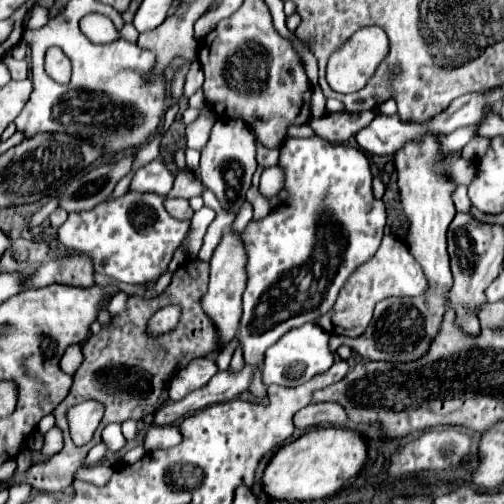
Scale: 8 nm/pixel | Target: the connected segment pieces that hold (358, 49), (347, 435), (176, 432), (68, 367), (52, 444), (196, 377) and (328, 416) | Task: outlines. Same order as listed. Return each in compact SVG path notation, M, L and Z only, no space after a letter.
M368 26L358 30L342 48L332 52L330 56L330 62L326 66L326 80L330 88L336 92L358 92L368 82L368 78L372 76L380 60L386 56L386 52L388 52L388 38L382 32L382 28Z
M318 428L282 444L266 464L262 492L268 500L310 502L336 494L366 464L366 442L358 432L342 428Z
M172 424L172 426L152 426L146 434L146 440L144 440L144 448L146 450L158 450L158 448L170 448L170 446L176 446L178 442L182 440L182 434L180 434L180 428L178 424Z
M72 344L72 346L64 352L64 356L62 356L62 360L60 360L60 368L62 368L66 374L74 374L74 372L78 370L78 366L82 364L82 360L84 360L84 354L82 354L80 344Z
M54 426L50 432L46 432L46 434L44 434L42 454L44 454L44 456L54 456L60 448L62 448L62 432Z
M194 358L190 364L180 368L174 378L168 384L168 398L170 400L182 400L192 390L202 388L214 374L218 372L216 362L210 358Z
M322 402L322 404L308 404L294 416L296 428L312 428L322 424L346 424L348 416L346 410L336 402Z

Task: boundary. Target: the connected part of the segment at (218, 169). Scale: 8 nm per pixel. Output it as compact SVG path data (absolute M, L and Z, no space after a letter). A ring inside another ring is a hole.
M216 120L210 132L210 140L202 150L200 158L200 180L202 184L214 192L224 210L238 214L240 206L246 200L246 190L252 184L252 176L256 172L256 144L254 130L242 120Z

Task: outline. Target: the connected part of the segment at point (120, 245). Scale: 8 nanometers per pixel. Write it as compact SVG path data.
M142 192L142 206L94 206L92 210L68 214L68 220L58 228L58 242L70 252L86 254L92 260L94 270L100 274L114 276L120 282L128 284L142 284L158 280L160 274L166 272L166 266L172 260L172 254L182 244L186 232L188 232L188 222L172 218L164 208L162 196L154 192Z

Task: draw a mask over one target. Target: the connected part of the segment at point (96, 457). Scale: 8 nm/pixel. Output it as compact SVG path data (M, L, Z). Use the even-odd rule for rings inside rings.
M96 444L90 452L88 452L88 456L86 456L86 460L84 460L84 464L82 466L94 466L94 464L98 464L100 460L102 460L102 456L106 454L106 446L104 444Z

